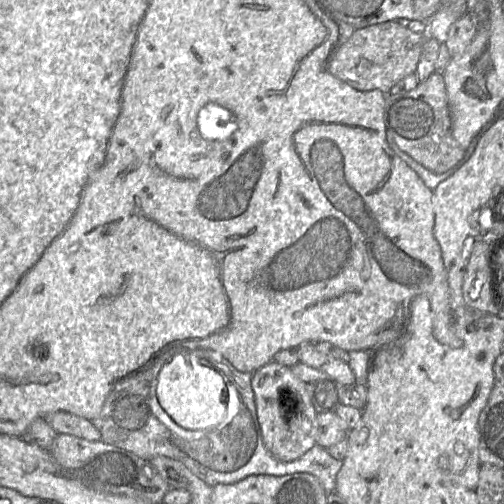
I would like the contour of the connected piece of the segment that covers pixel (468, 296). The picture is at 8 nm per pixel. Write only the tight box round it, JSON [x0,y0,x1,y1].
[462,239,498,313]

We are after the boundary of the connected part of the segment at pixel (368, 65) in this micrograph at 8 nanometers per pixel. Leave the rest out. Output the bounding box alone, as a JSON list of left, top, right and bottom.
[328,21,428,93]

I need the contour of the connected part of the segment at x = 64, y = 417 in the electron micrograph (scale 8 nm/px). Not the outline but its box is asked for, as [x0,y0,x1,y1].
[44,411,101,441]

